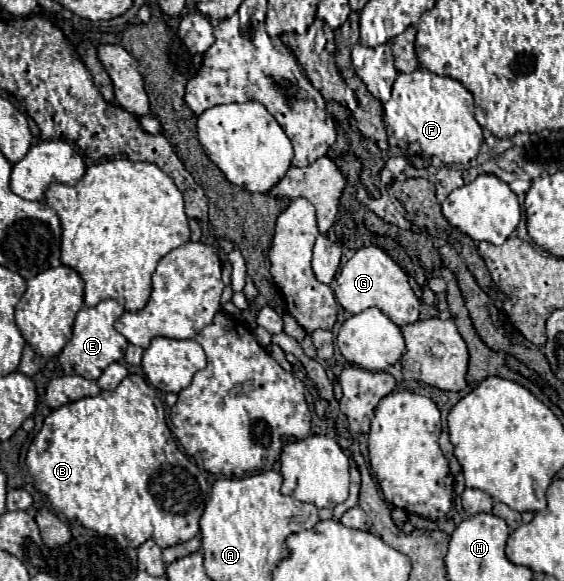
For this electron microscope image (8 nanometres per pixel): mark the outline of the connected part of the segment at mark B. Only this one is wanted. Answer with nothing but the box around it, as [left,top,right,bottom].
[27,374,209,548]

